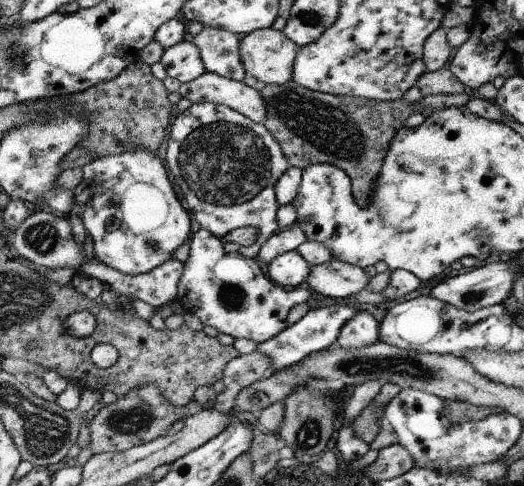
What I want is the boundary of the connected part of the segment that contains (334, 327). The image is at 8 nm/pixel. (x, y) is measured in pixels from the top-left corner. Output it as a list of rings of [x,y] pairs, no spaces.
[[[345,304],[325,306],[324,308],[313,310],[309,309],[309,312],[303,318],[300,318],[295,324],[285,327],[277,336],[273,336],[273,338],[265,342],[257,343],[256,350],[259,350],[263,356],[267,356],[271,360],[271,366],[269,366],[266,375],[270,372],[283,370],[287,366],[293,366],[293,364],[297,364],[299,360],[302,360],[310,353],[323,351],[328,347],[332,347],[339,334],[339,328],[347,320],[351,320],[355,314],[357,314],[357,309]]]

